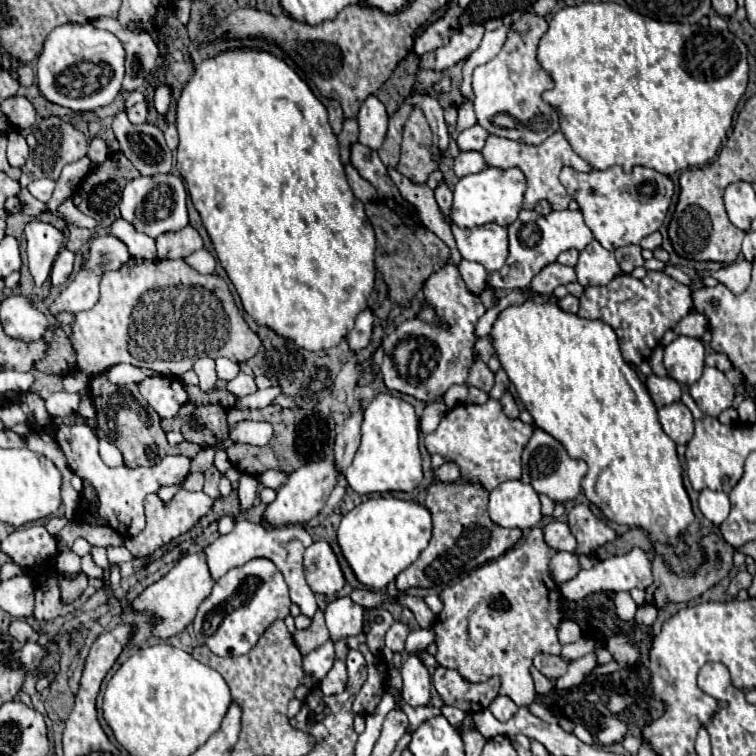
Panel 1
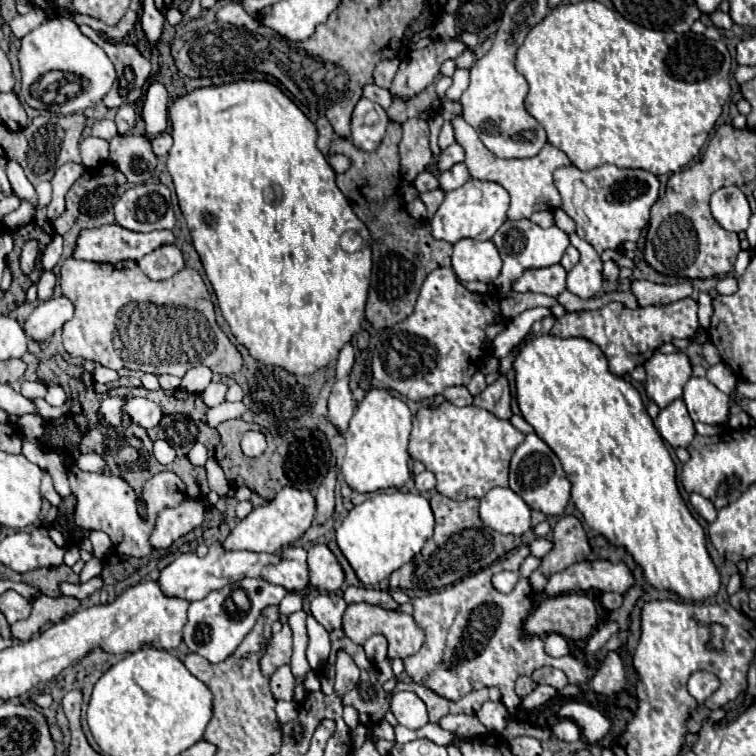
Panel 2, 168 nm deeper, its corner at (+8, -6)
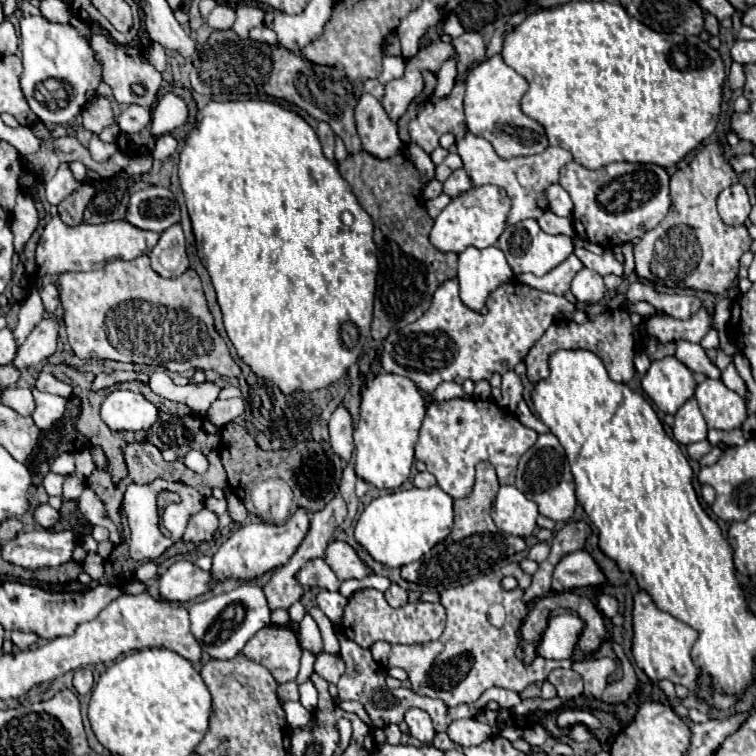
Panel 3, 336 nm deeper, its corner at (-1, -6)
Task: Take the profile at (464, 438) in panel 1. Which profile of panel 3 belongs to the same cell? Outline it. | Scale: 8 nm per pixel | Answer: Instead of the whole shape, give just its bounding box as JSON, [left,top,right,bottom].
[416,398,538,498]

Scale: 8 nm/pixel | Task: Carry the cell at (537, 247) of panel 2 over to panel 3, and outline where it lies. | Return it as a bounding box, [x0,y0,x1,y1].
[498,220,574,276]

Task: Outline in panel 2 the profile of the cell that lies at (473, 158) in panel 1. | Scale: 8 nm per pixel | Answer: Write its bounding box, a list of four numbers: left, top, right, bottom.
[439,164,469,192]

